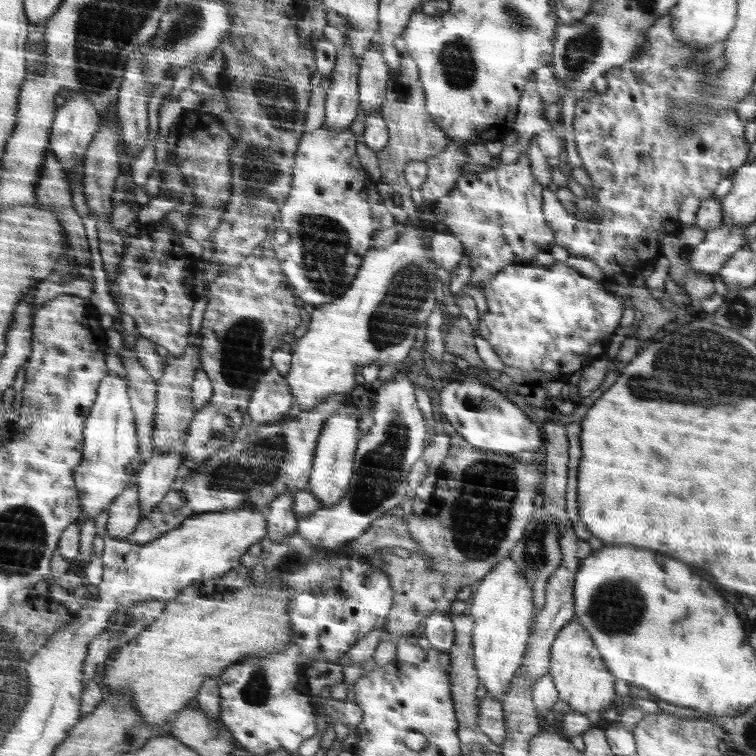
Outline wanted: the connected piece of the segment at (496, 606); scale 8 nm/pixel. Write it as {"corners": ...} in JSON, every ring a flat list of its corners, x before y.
{"corners":[[509,556,505,558,478,584,468,600,473,618,471,643,474,664,480,684,486,692,503,699,511,678,519,670,527,648,531,618,533,617,532,585,520,575,518,567]]}

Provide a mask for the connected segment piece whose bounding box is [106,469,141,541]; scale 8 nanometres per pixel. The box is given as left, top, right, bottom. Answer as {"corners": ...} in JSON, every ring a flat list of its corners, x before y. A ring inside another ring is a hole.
{"corners":[[136,469,132,477,132,485,120,494,109,507,108,522,106,524,106,535,112,539,124,541,130,536,137,524,140,523,140,495,138,494,138,474,140,469]]}

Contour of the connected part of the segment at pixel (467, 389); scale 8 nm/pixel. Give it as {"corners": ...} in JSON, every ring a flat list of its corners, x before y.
{"corners":[[466,375,464,381,452,381,438,392,440,410,443,417,466,442,472,442,475,449,492,450,492,452,534,452,540,444,540,430,534,426,528,416,512,404,500,391,493,389,478,377]]}

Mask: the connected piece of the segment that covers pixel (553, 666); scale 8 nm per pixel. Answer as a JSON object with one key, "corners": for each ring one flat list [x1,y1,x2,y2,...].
{"corners":[[576,616,562,628,552,643,549,675,557,688,560,700,567,702,576,713,603,712,611,708,616,696,616,678,606,668,582,622,578,622,575,618]]}

